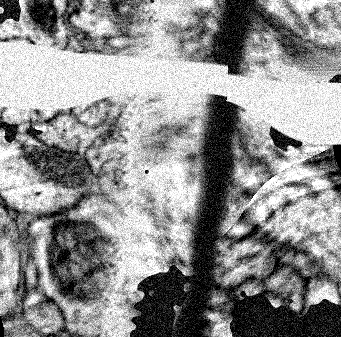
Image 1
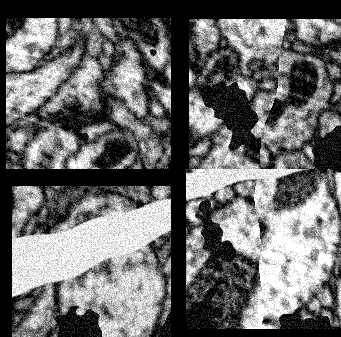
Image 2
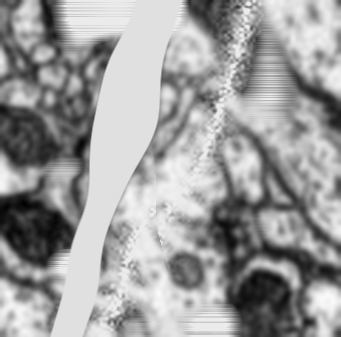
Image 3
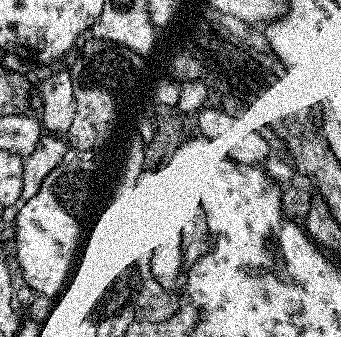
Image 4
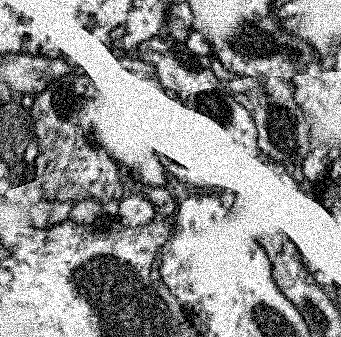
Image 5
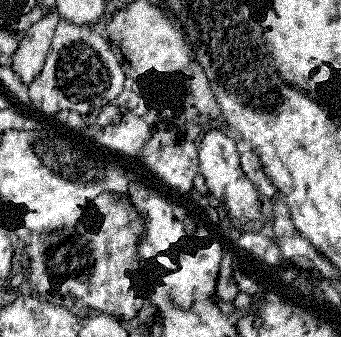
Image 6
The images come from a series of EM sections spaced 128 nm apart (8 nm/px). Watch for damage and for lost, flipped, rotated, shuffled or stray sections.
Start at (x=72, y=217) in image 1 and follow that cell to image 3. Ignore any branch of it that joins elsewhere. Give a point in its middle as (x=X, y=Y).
(x=36, y=237)

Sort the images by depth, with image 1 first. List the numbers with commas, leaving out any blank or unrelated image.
1, 3, 6, 4, 2, 5

